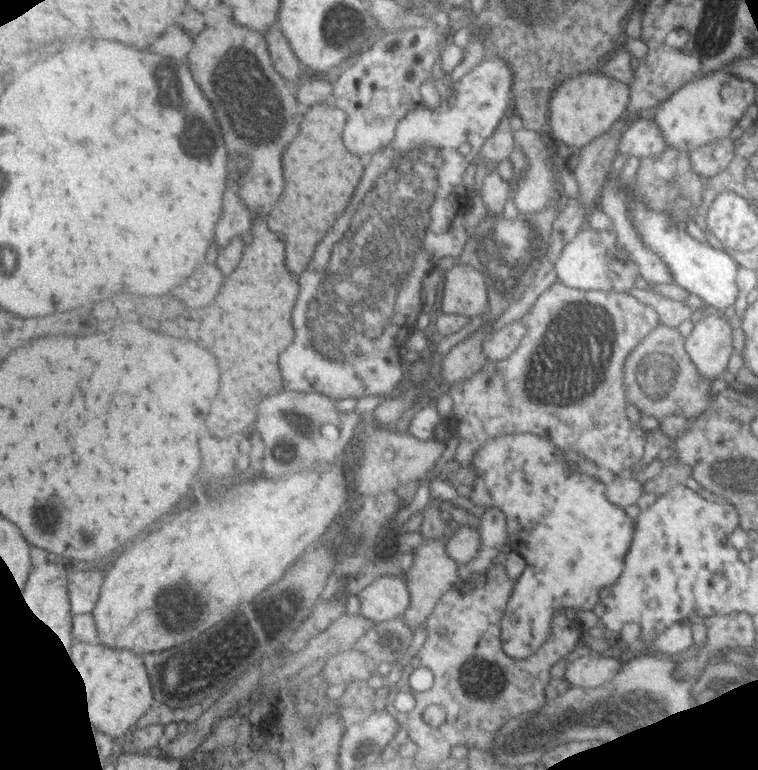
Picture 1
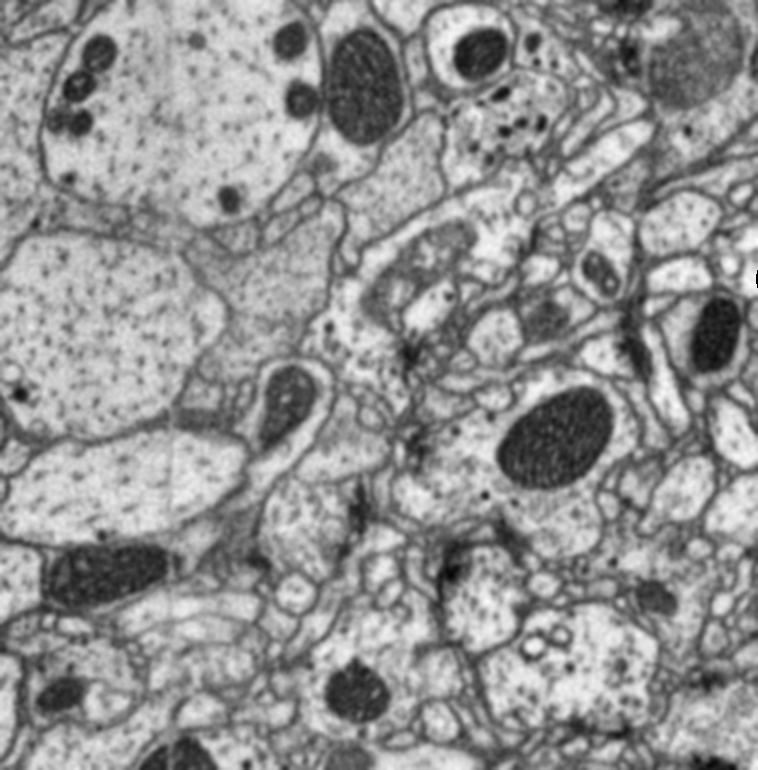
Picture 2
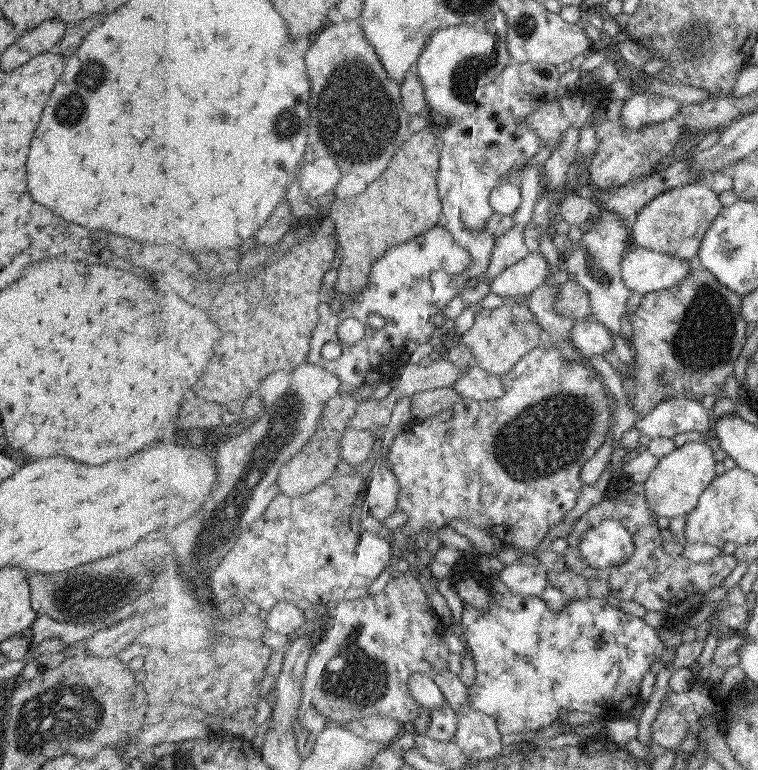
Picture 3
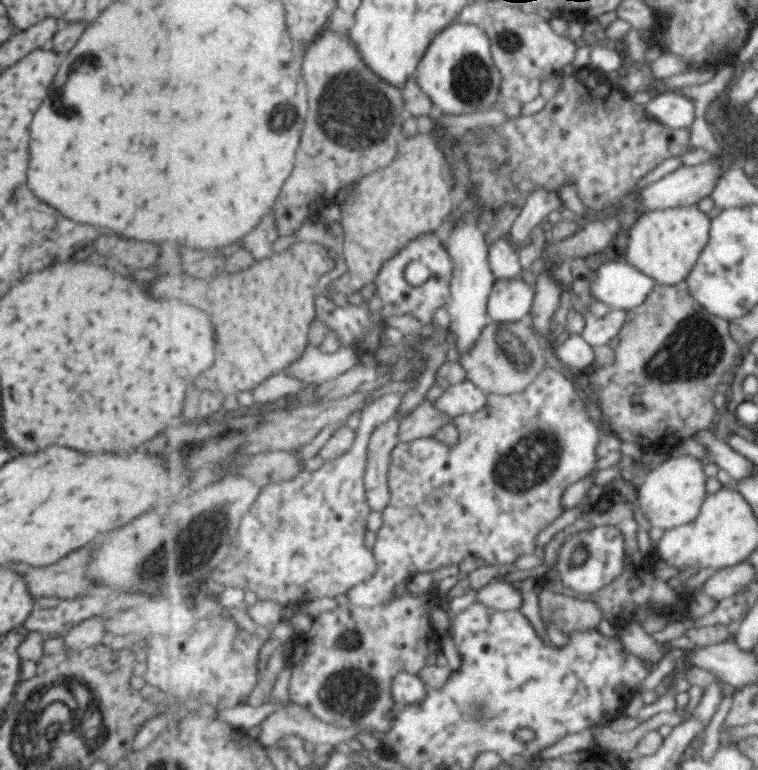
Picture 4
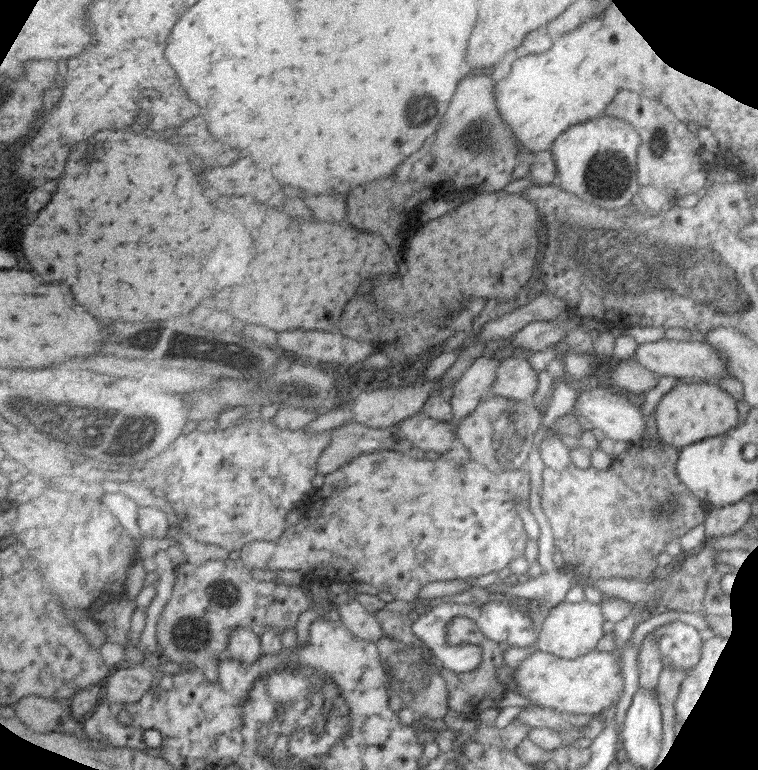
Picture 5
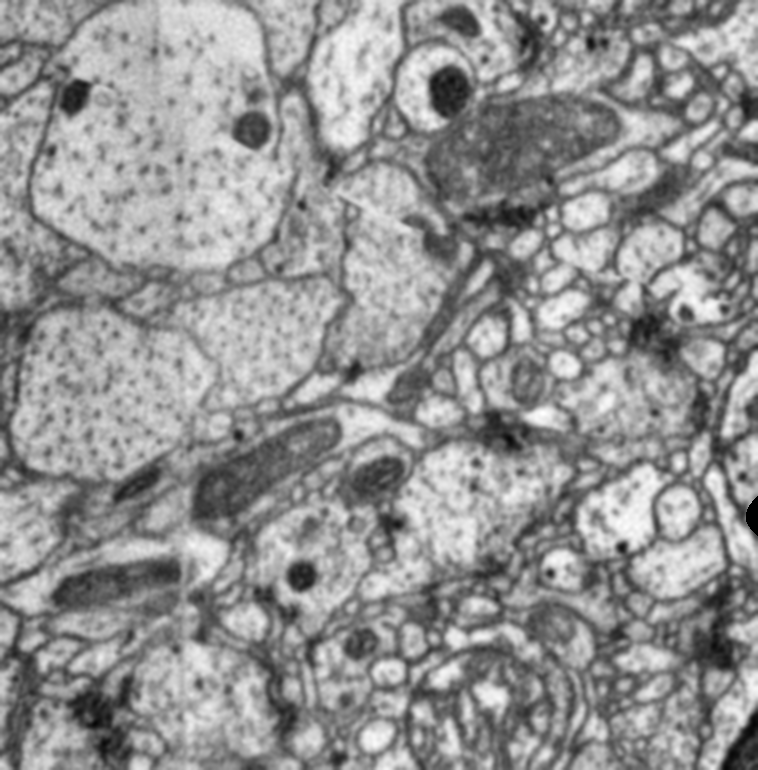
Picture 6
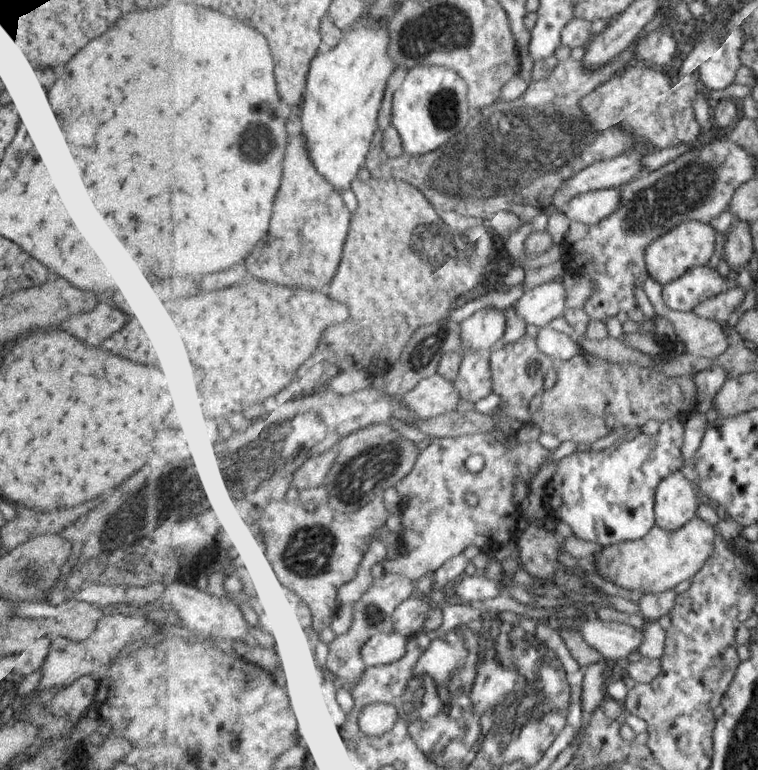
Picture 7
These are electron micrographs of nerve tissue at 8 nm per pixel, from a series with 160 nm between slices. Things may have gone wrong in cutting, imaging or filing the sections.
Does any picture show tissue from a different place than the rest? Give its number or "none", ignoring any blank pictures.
none

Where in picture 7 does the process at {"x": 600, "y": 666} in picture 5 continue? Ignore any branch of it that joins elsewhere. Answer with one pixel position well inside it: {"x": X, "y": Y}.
{"x": 664, "y": 559}

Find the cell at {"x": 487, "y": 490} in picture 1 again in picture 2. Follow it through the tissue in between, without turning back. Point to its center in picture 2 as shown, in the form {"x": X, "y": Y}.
{"x": 483, "y": 586}

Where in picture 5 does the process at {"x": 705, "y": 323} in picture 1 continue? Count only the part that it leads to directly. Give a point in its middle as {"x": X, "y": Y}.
{"x": 572, "y": 631}

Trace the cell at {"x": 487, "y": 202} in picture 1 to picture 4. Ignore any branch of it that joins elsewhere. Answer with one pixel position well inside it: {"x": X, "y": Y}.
{"x": 512, "y": 299}

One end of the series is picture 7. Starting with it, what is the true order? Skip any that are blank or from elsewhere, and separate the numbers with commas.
7, 6, 5, 4, 3, 2, 1

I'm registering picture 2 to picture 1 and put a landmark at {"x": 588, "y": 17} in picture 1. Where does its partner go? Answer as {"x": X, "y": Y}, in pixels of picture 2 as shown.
{"x": 716, "y": 129}

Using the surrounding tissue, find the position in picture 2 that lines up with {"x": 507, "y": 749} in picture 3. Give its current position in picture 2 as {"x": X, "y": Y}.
{"x": 504, "y": 762}

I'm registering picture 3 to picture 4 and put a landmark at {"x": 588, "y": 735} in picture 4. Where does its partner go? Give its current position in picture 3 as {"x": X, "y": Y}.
{"x": 591, "y": 722}

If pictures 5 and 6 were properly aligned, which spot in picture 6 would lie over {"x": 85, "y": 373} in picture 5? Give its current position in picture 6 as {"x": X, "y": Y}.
{"x": 131, "y": 526}

